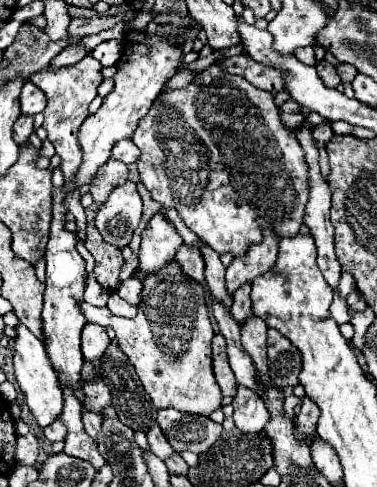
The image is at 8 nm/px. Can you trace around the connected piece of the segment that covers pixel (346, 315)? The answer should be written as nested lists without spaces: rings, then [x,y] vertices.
[[[334,294],[334,302],[332,302],[332,306],[330,306],[332,318],[334,318],[338,324],[350,322],[350,312],[348,312],[348,310],[350,310],[348,304],[346,304],[342,298],[338,298],[338,294]]]

